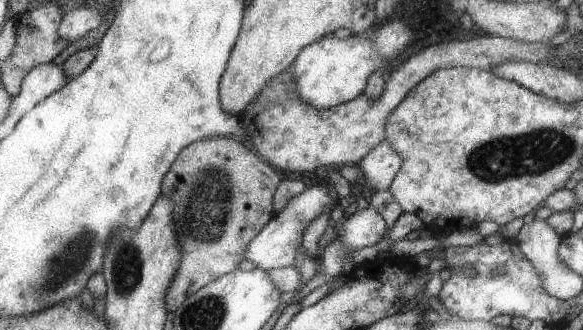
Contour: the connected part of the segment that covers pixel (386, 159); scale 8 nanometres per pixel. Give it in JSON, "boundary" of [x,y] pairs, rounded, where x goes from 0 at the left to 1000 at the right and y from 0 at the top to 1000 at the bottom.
{"boundary":[[[666,424],[645,436],[612,497],[633,579],[662,576],[688,500],[686,473],[672,455]]]}

